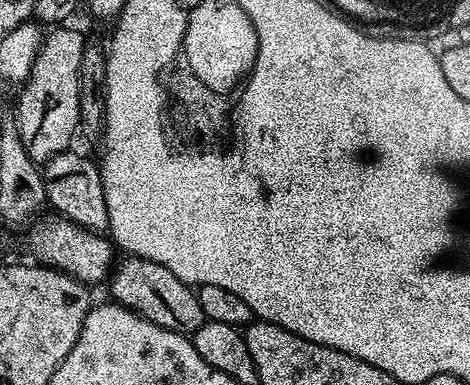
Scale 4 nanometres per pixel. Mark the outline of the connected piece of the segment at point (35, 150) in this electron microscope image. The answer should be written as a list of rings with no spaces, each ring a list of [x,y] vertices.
[[[58,26],[45,33],[40,50],[32,62],[30,76],[21,85],[22,93],[18,96],[16,123],[20,142],[24,142],[28,158],[39,166],[69,149],[72,134],[78,125],[80,57],[84,55],[87,37],[81,36],[74,28],[66,27],[70,26]]]

